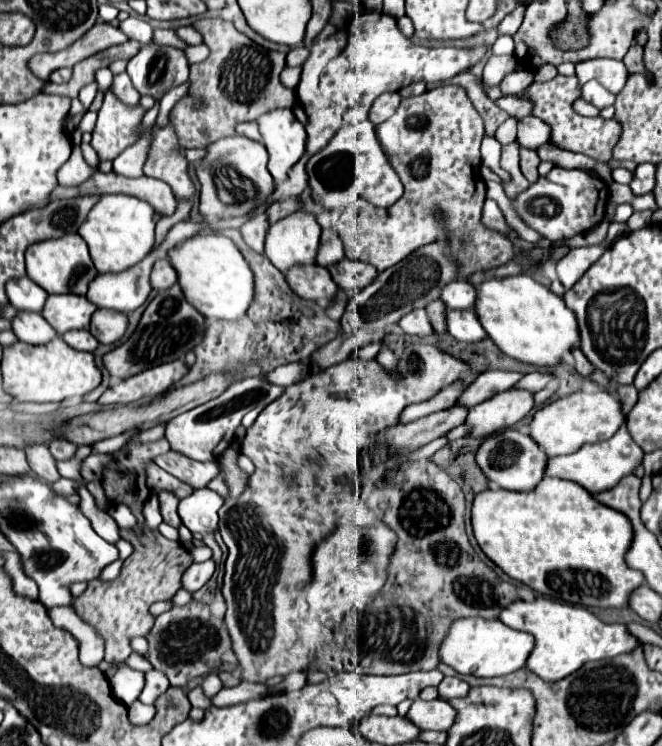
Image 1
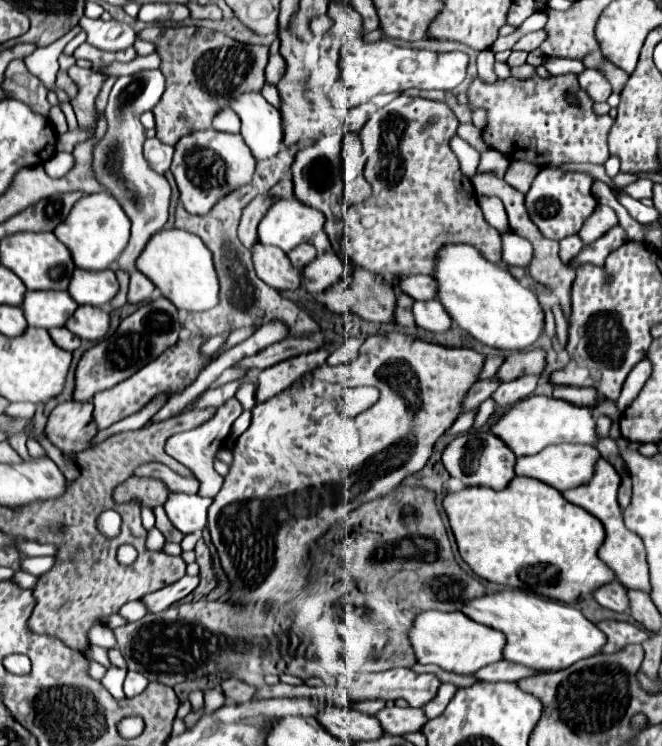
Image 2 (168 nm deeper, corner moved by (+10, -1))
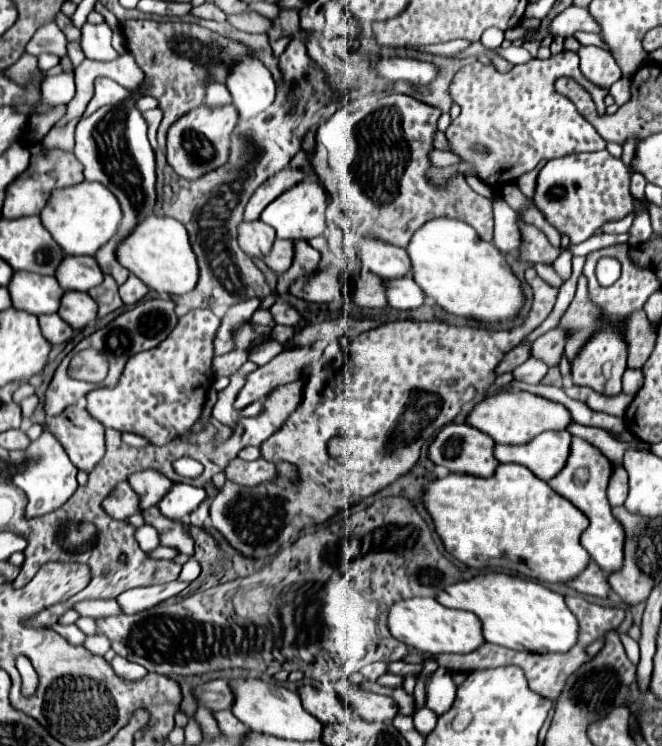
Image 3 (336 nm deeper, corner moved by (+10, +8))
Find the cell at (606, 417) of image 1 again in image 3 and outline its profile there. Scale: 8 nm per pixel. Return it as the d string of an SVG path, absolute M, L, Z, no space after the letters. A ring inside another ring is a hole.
M500 391L494 395L484 397L466 417L466 423L480 429L482 433L490 435L496 443L508 445L522 445L540 435L542 431L560 431L566 429L570 423L570 413L560 403L548 401L528 391Z

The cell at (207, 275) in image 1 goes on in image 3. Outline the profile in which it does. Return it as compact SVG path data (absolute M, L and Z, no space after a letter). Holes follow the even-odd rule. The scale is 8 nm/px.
M148 215L148 219L142 219L136 225L136 231L124 239L124 245L120 243L120 247L116 247L116 259L158 293L184 295L192 291L198 281L198 263L188 241L188 233L184 225L172 217Z

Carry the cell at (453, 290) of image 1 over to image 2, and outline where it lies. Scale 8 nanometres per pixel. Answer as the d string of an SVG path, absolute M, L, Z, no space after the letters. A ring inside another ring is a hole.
M402 276L400 288L414 300L434 300L436 298L436 280L434 276Z

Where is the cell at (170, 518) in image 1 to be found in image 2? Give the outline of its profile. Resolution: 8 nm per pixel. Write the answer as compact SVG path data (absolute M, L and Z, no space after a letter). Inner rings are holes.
M158 506L156 510L154 510L154 514L156 514L156 528L166 536L166 540L172 540L172 542L180 542L184 536L182 536L182 532L180 530L176 530L174 526L172 526L172 522L168 520L168 516L166 516L166 512L164 512L164 508L162 506Z

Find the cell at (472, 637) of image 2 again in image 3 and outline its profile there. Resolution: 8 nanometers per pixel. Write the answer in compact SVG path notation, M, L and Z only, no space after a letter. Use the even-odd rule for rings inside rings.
M412 597L396 601L388 611L388 631L394 639L414 647L418 651L436 653L472 653L484 643L480 619L468 611L446 609L436 599Z

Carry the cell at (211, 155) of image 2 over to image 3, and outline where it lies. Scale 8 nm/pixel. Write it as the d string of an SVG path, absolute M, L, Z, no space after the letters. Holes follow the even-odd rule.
M200 105L194 111L188 111L188 115L182 115L172 123L166 135L166 157L170 167L186 179L198 179L208 171L218 169L228 161L228 145L230 145L230 133L238 121L238 111L234 105L230 107L206 107Z

